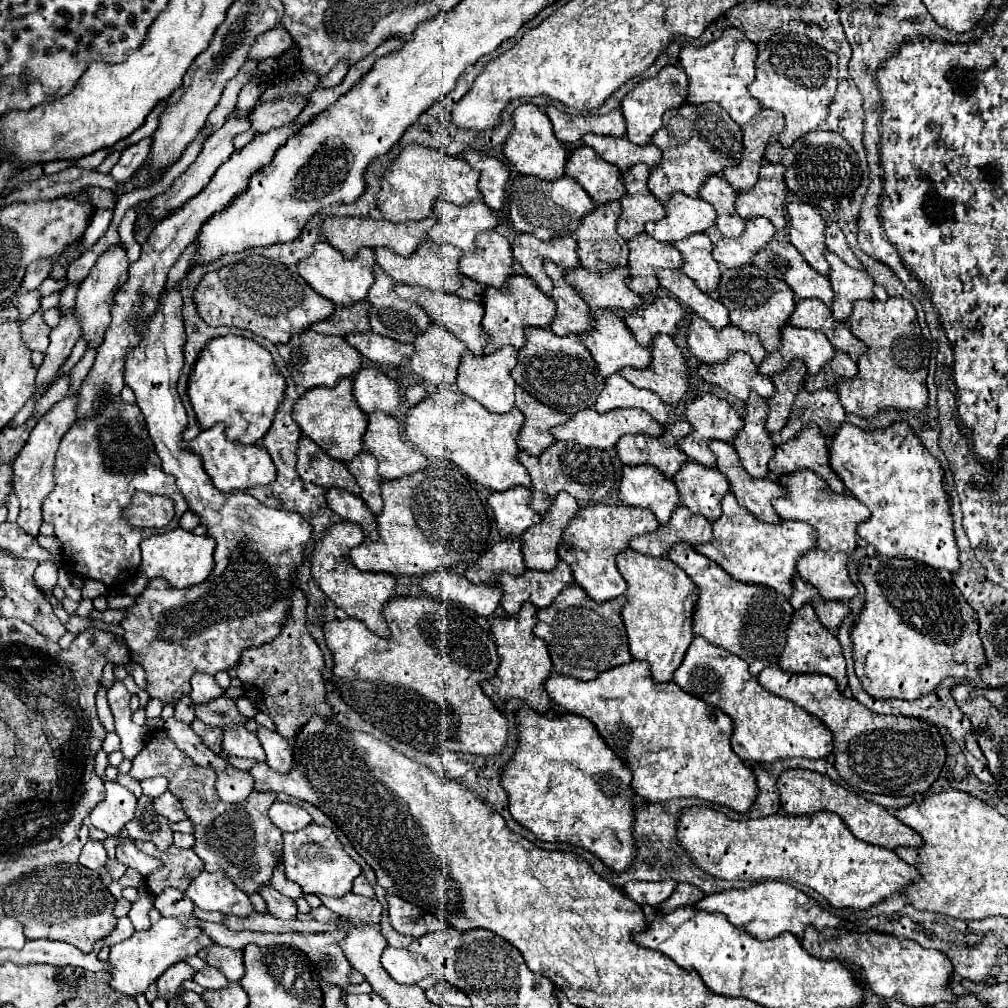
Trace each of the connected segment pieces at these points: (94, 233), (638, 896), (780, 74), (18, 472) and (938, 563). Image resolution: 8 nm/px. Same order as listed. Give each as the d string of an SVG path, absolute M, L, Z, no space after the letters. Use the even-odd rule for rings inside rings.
M96 210L92 216L92 224L84 232L84 250L88 250L100 236L106 234L108 224L112 220L114 210Z
M664 880L664 882L628 882L624 886L624 892L640 906L648 904L652 908L660 906L662 902L668 900L668 896L672 896L674 888L676 888L676 880Z
M774 34L770 40L758 44L756 80L748 86L748 92L764 106L784 114L786 128L778 134L778 142L792 146L802 134L812 132L824 122L828 104L838 86L838 56L824 50L816 42L798 34Z
M66 396L64 400L60 400L32 430L26 446L22 448L22 452L18 454L18 458L14 460L14 490L16 496L20 500L20 516L16 520L16 524L20 526L20 530L24 530L30 536L38 536L38 528L42 524L42 514L40 514L40 504L42 500L48 496L48 492L52 492L52 484L54 484L54 476L52 476L52 464L54 464L54 456L56 456L56 448L62 440L62 436L66 434L66 430L74 424L76 420L76 398L78 396Z
M894 422L886 428L874 430L862 430L854 424L842 424L828 446L828 458L830 468L844 482L846 490L870 508L872 516L866 522L860 522L856 532L862 540L872 544L880 556L904 556L920 560L932 568L944 568L948 572L958 570L958 546L952 530L948 494L942 484L944 470L940 468L940 462L922 446L918 436L906 422Z

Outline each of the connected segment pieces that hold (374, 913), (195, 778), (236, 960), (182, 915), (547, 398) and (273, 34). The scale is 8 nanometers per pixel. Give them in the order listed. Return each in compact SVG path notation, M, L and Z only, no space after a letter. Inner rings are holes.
M348 894L344 898L322 898L322 904L348 918L348 920L360 920L360 922L366 922L366 924L380 924L380 914L382 914L382 906L378 900L372 900L372 898L364 898L364 896L358 896L358 894Z
M164 730L152 734L146 746L132 760L128 772L134 780L146 780L154 776L168 778L168 792L172 792L194 824L192 850L204 862L206 872L224 872L242 892L254 894L258 888L270 884L272 872L282 858L282 832L270 822L268 808L276 800L274 792L250 794L246 800L224 804L216 796L216 774L210 768L200 768L176 748Z
M212 944L208 948L202 948L198 952L198 956L212 968L224 972L224 976L230 982L238 982L244 974L244 960L242 960L242 950L232 950L232 948L224 948L218 944Z
M166 888L162 894L156 896L154 908L162 916L170 916L170 918L178 918L180 922L186 922L186 918L192 916L194 904L192 900L188 900L184 892L178 892L176 888Z
M538 326L524 328L524 336L526 346L518 350L518 364L512 370L516 384L528 390L536 400L568 416L584 408L594 408L594 402L604 388L604 378L598 374L598 366L580 336L556 336L550 328Z
M278 24L276 28L258 36L258 40L250 52L250 58L256 58L256 60L278 58L290 46L292 46L292 36L286 32L286 28L282 24Z

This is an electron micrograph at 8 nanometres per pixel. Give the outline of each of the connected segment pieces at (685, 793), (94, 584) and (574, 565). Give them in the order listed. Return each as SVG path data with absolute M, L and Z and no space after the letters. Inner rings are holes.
M632 660L624 666L602 672L590 682L572 680L572 676L548 676L544 682L548 696L564 710L588 718L604 742L620 756L620 760L632 772L632 790L648 802L666 802L670 798L700 798L714 804L728 806L736 812L748 812L752 800L756 800L756 780L752 780L752 770L732 752L732 718L718 708L704 704L688 696L682 688L670 682L654 682L650 676L650 666L644 660Z
M86 579L88 581L84 581L84 585L82 587L82 597L94 599L95 597L100 596L102 593L108 592L108 587L98 581Z
M606 502L582 504L562 532L562 538L558 542L558 558L572 568L574 582L584 588L588 596L592 596L592 600L612 600L626 592L626 582L614 562L616 554L620 554L628 546L630 536L654 532L656 528L656 516L652 516L652 512L644 508Z

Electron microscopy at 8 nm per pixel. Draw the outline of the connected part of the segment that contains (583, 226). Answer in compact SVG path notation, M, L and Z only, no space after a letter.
M616 200L616 202L606 202L592 208L592 212L588 212L580 220L580 226L576 228L576 242L578 242L576 252L584 268L600 272L600 270L612 270L612 268L620 268L628 264L628 244L616 232L618 218L620 218L620 202Z

